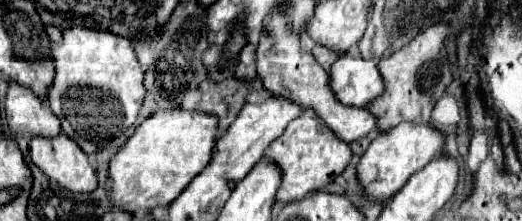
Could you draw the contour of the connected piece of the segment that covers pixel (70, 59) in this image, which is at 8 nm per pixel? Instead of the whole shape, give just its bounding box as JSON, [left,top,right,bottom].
[48,27,144,153]

